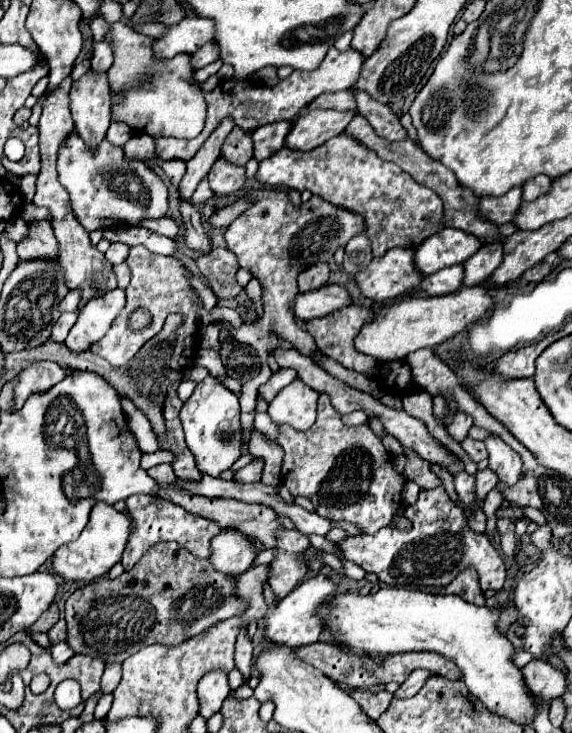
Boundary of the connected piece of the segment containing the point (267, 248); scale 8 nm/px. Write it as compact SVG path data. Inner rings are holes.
M277 188L251 190L243 198L251 200L251 206L229 224L229 228L225 230L225 242L227 248L237 256L239 266L249 270L261 282L265 312L259 319L252 322L244 321L239 330L233 330L225 320L203 326L198 335L198 344L200 340L201 348L209 348L219 354L221 351L219 333L221 328L227 327L239 342L245 342L257 350L263 366L257 378L243 384L239 396L241 411L253 412L257 386L261 386L272 374L267 361L269 352L275 348L297 348L301 354L309 356L315 350L315 342L311 334L299 328L293 316L293 302L295 302L293 298L299 294L297 276L317 262L329 262L337 248L345 248L353 236L363 232L365 220L359 214L349 212L347 208L333 206L331 202L319 198L317 194L313 194L301 206L295 206L289 200L287 192Z

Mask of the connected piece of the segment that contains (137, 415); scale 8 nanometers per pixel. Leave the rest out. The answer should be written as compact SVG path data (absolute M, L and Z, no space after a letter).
M121 398L121 406L123 406L123 412L125 412L125 416L127 416L129 428L131 428L131 432L135 434L135 440L137 440L139 448L141 448L143 452L163 450L163 448L161 448L161 442L157 442L159 436L153 432L149 420L131 404L131 400Z

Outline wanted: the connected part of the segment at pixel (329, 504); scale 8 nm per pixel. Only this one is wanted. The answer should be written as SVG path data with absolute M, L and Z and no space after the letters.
M327 394L319 396L317 422L305 432L287 424L279 425L277 444L285 450L281 482L293 496L309 498L319 516L351 522L359 526L361 534L375 534L399 510L405 478L393 470L391 454L385 450L383 438L369 424L345 426Z

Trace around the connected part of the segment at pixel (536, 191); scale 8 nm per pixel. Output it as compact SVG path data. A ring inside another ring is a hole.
M537 176L537 178L531 178L529 182L525 182L523 186L523 200L537 200L539 196L547 194L551 190L551 184L553 180L549 180L547 176Z

